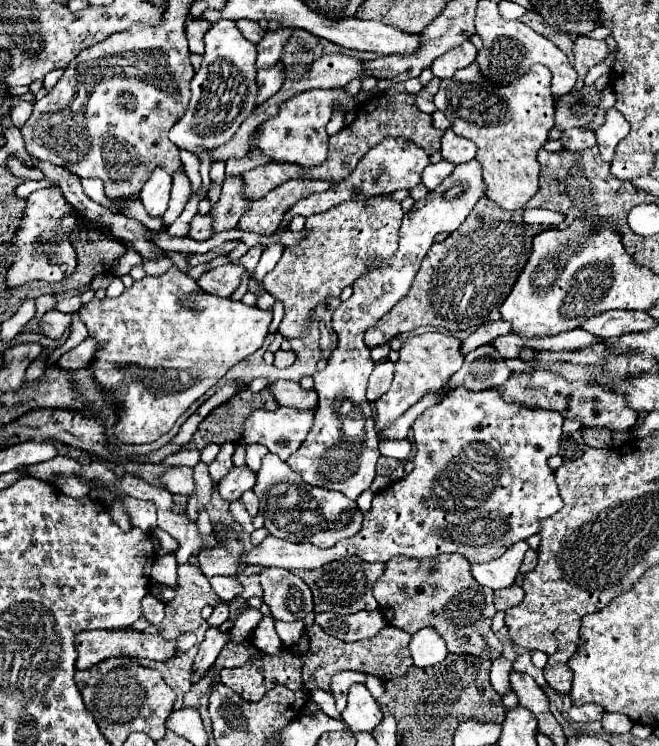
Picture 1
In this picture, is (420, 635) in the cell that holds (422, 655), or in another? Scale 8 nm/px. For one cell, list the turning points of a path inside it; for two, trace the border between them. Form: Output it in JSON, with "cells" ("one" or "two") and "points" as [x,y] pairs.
{"cells":"one","points":[[425,645]]}

